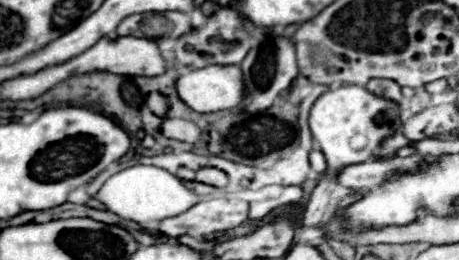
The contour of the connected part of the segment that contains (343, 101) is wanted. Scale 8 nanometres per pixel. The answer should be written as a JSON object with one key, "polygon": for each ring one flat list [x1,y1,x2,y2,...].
{"polygon":[[342,85,334,91,326,91,316,99,316,103,310,109,310,119,308,119,310,131,314,141,320,145,326,161,328,161,328,171,316,185,304,217,302,217,302,227,322,227,328,219,322,219,328,213,328,195,336,187,336,175,342,171,346,165,352,163,362,163,372,157,372,153,378,149,380,141,392,133,396,133,402,127,400,119,400,107,396,103,372,95,366,87,360,85]]}

